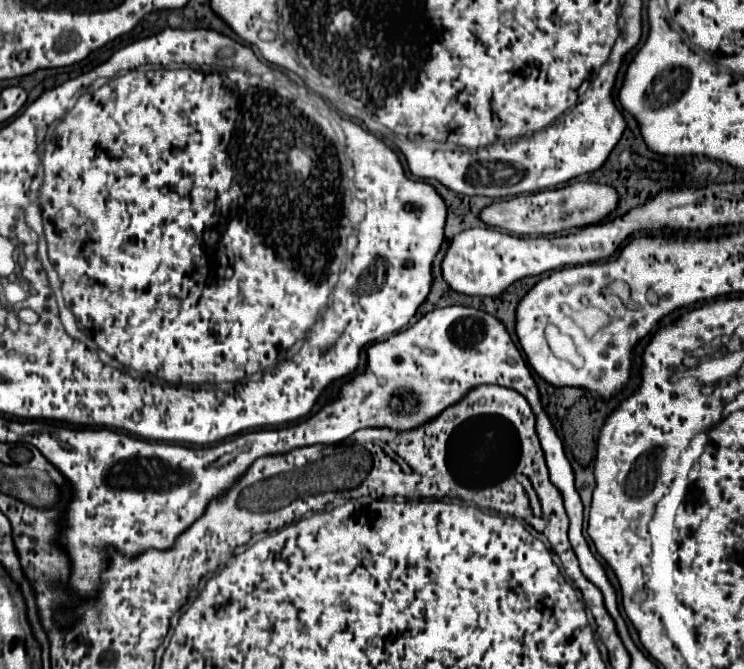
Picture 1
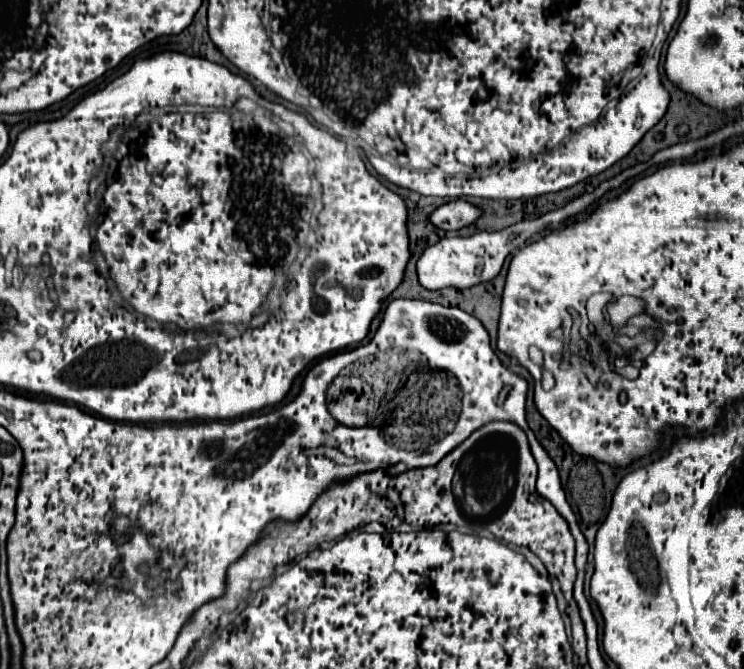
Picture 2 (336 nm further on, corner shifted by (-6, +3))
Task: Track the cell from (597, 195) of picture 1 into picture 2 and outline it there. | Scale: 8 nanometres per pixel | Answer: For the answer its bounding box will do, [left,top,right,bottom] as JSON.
[429,199,479,231]

